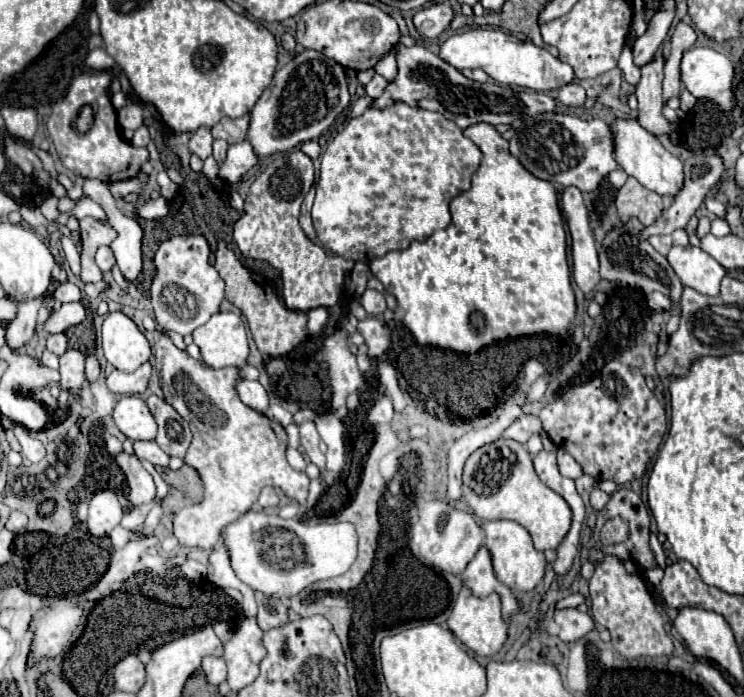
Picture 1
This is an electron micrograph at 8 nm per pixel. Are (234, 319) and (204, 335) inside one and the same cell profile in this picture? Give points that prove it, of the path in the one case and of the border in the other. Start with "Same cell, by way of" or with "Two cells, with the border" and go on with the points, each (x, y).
Same cell, by way of (220, 323)

